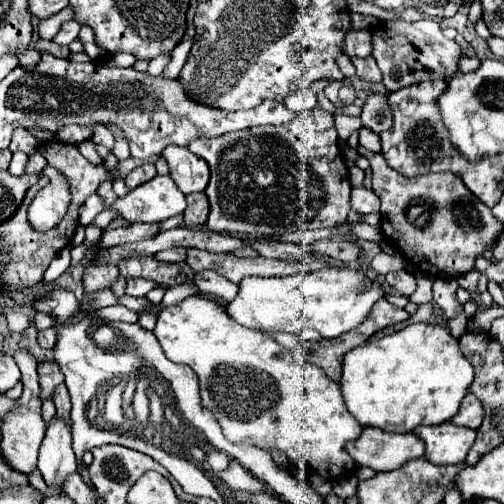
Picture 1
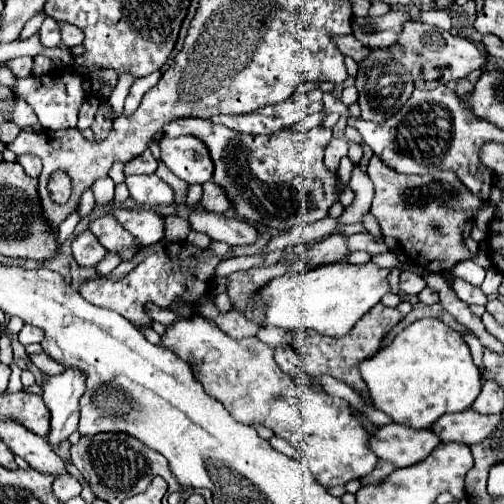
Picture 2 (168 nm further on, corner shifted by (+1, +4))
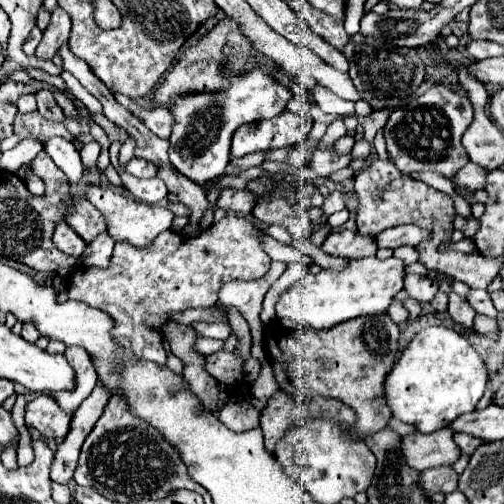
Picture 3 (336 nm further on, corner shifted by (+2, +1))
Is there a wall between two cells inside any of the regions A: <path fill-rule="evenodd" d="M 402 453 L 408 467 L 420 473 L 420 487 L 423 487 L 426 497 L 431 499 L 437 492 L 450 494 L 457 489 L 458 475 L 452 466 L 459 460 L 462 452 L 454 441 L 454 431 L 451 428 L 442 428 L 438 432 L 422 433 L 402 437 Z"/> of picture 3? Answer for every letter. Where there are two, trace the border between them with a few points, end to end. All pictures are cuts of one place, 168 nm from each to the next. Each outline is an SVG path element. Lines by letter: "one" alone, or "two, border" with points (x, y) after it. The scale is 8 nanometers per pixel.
A: two, border (451, 467), (449, 465), (440, 465), (438, 467), (429, 467), (419, 472)

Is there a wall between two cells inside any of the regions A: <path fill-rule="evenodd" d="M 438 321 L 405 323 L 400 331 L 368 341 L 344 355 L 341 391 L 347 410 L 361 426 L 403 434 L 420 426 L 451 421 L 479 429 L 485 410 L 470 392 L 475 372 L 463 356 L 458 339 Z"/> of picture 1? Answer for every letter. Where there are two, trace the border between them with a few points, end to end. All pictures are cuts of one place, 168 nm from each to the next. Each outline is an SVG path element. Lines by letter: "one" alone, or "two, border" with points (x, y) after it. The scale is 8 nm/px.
A: two, border (469, 391), (461, 401), (458, 410), (450, 418), (451, 420)

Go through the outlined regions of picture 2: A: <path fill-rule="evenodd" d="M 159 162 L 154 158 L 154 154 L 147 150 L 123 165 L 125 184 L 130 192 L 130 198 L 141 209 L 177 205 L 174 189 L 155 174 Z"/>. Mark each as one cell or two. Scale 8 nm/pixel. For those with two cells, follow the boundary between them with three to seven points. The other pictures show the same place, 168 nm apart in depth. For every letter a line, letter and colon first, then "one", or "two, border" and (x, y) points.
A: two, border (154, 174), (127, 174), (125, 176)

